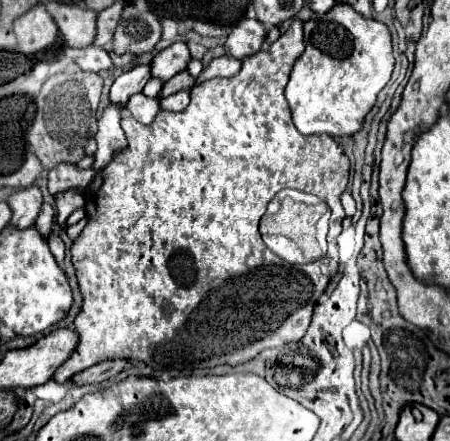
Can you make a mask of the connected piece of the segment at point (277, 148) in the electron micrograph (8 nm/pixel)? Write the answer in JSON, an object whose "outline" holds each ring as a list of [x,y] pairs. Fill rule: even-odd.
{"outline":[[[294,19],[290,29],[286,33],[282,33],[278,41],[274,41],[274,43],[262,47],[258,53],[246,57],[238,75],[214,77],[204,83],[198,83],[198,87],[192,87],[192,91],[190,91],[192,101],[186,111],[180,111],[180,113],[160,111],[152,125],[142,125],[132,117],[122,119],[122,129],[126,133],[128,147],[124,151],[120,151],[102,171],[98,171],[98,175],[94,175],[92,183],[84,191],[88,223],[70,249],[72,263],[76,269],[78,287],[82,293],[82,309],[78,311],[78,315],[74,319],[74,329],[80,335],[80,343],[78,343],[76,351],[72,353],[72,357],[54,373],[52,379],[56,383],[66,383],[76,373],[80,373],[96,363],[112,361],[112,359],[134,359],[134,361],[142,361],[142,363],[146,363],[154,369],[160,369],[160,371],[192,371],[198,367],[240,365],[244,361],[250,361],[250,357],[256,357],[264,349],[282,347],[288,343],[298,343],[298,339],[302,339],[302,335],[306,333],[306,329],[310,325],[310,317],[312,317],[318,297],[324,293],[328,281],[336,275],[336,269],[338,269],[338,243],[336,243],[336,239],[342,231],[342,219],[346,217],[344,209],[340,205],[340,195],[346,189],[348,169],[350,169],[350,159],[344,155],[344,149],[332,137],[328,137],[328,135],[310,135],[310,137],[302,135],[302,133],[298,133],[298,129],[292,123],[290,107],[284,97],[284,87],[288,83],[288,77],[290,77],[290,71],[292,71],[296,59],[304,51],[304,41],[302,41],[304,29],[302,27],[304,27],[304,21]],[[286,187],[314,193],[330,207],[332,215],[330,215],[330,227],[328,227],[328,237],[326,237],[328,251],[326,251],[326,255],[322,255],[320,259],[316,259],[312,263],[292,265],[292,263],[280,259],[276,253],[272,253],[264,245],[264,241],[258,233],[258,223],[260,223],[260,217],[266,213],[266,205],[274,199],[274,195],[278,191],[282,191]],[[164,305],[174,307],[174,311],[172,313],[158,311]]]}

